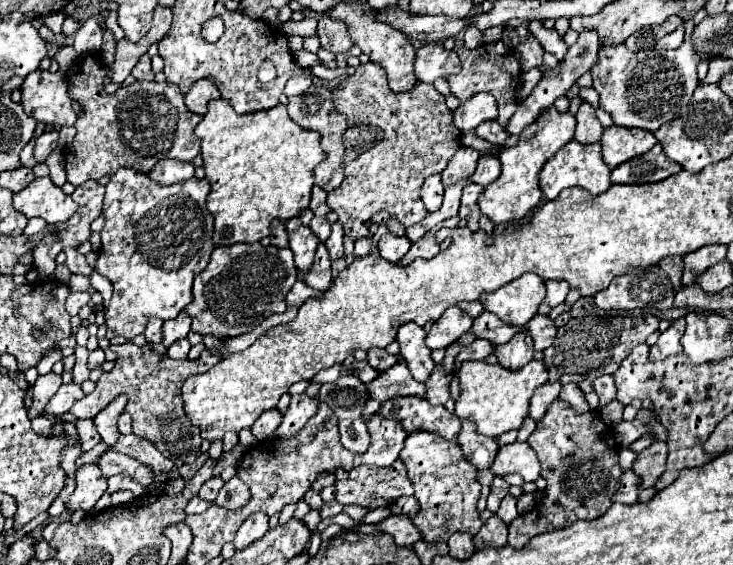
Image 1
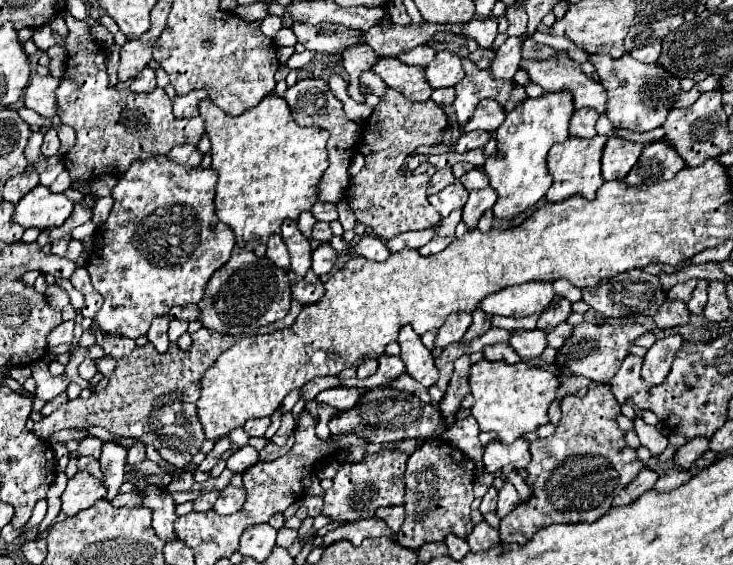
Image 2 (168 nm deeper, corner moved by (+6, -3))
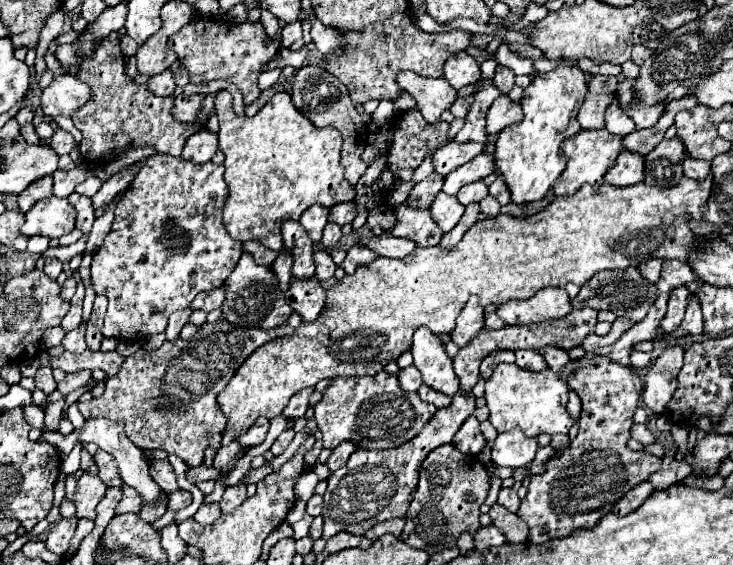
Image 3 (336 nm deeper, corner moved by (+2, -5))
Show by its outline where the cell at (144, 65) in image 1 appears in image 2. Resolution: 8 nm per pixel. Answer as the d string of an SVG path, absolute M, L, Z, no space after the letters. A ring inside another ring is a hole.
M144 67L144 69L132 79L130 89L136 91L136 93L148 93L148 91L156 89L156 75L154 75L154 69Z

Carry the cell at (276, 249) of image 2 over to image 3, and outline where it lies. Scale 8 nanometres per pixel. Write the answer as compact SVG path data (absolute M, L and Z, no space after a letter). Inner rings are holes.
M280 251L278 257L276 257L276 261L274 261L272 271L276 273L278 285L280 285L282 291L288 291L288 287L292 283L292 271L290 271L290 267L292 267L292 257L286 251Z

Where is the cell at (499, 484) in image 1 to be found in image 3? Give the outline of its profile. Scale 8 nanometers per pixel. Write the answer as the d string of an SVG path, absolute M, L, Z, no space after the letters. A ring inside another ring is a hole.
M494 505L490 509L490 517L492 517L492 525L506 535L508 543L524 543L528 539L526 523L518 515L510 513L506 507Z

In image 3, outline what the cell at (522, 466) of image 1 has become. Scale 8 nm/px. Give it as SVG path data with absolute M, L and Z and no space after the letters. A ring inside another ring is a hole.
M520 427L500 433L492 449L492 461L500 467L512 469L528 465L534 459L534 455L536 455L536 439L526 437L520 431Z

